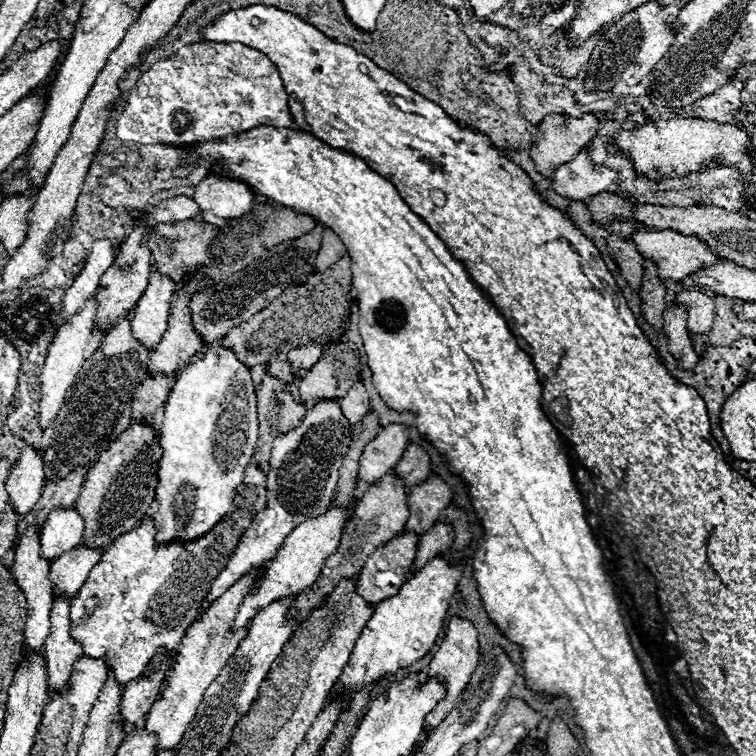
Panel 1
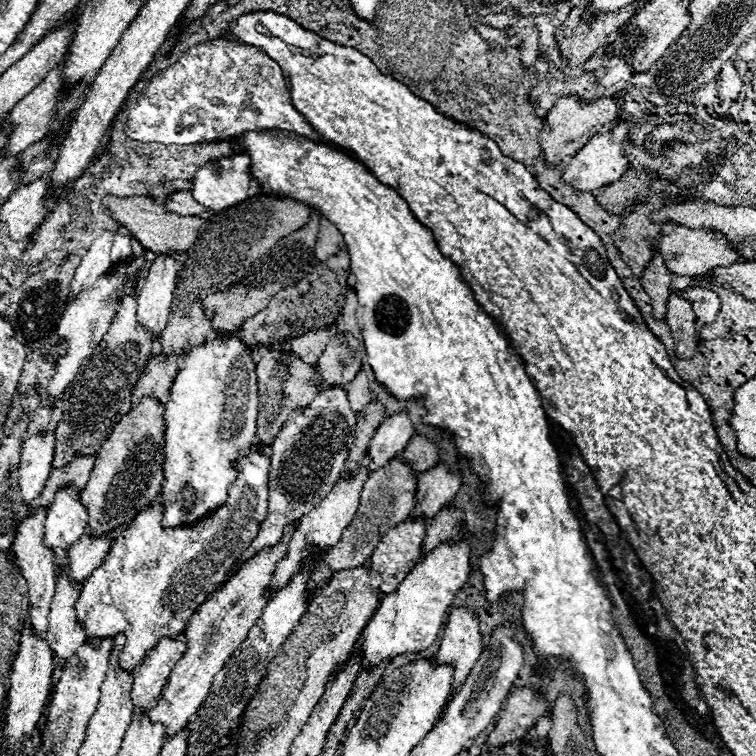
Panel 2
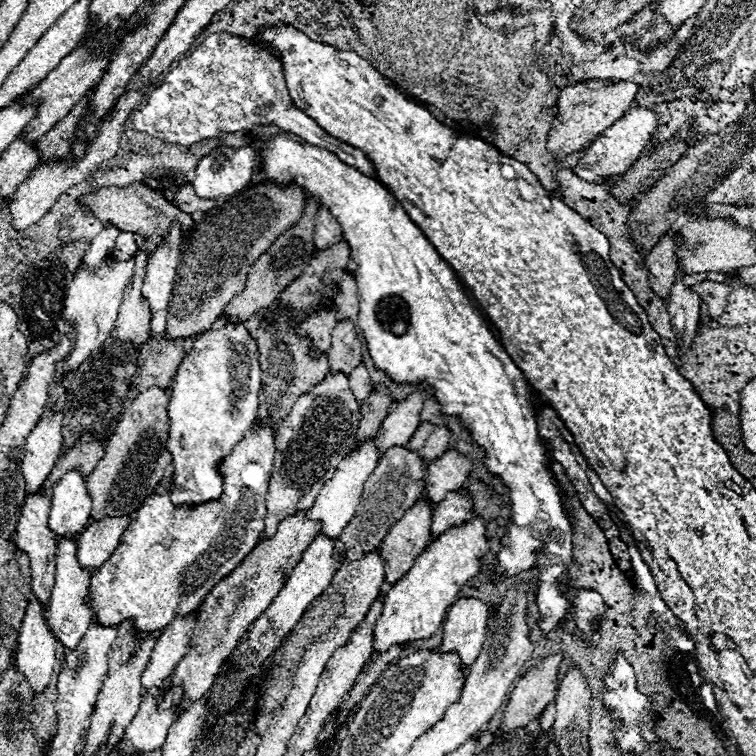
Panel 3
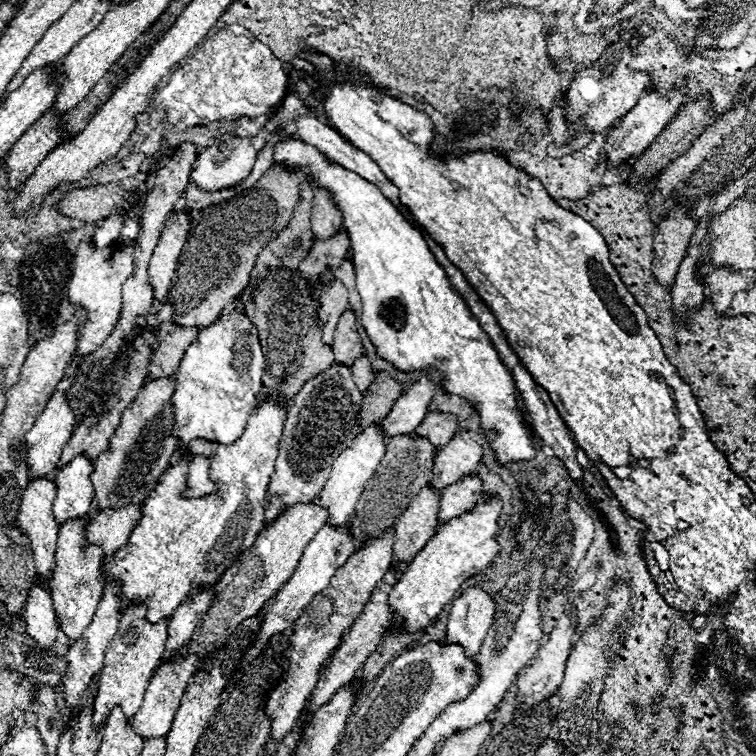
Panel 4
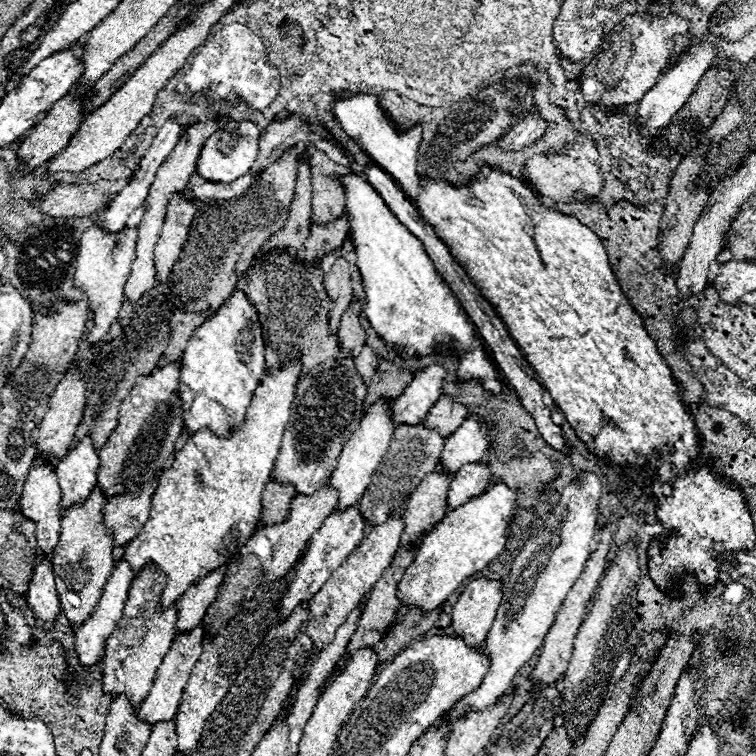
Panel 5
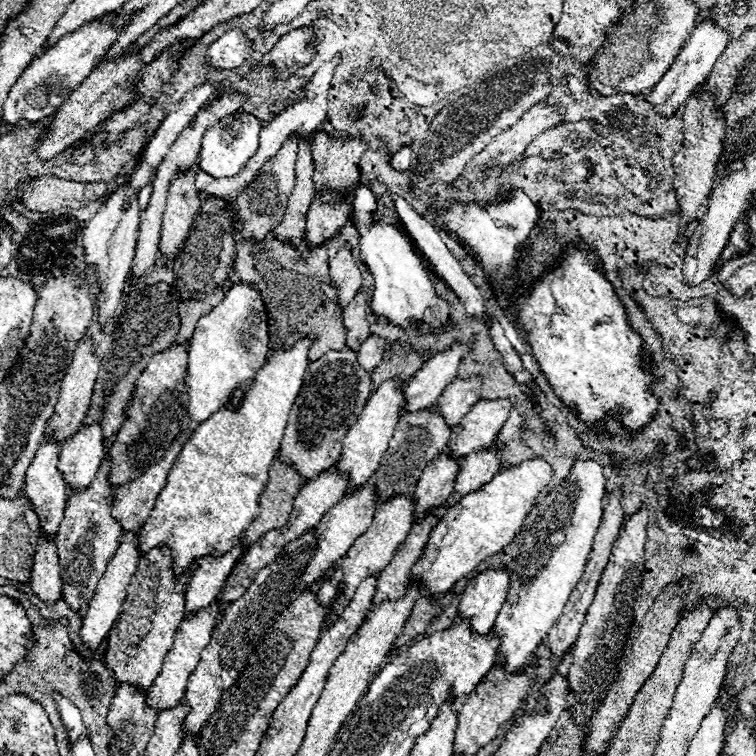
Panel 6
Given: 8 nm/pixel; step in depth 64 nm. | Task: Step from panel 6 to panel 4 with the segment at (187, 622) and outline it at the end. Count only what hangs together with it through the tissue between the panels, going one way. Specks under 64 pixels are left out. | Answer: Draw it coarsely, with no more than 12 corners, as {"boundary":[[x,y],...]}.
{"boundary":[[180,648],[152,676],[132,728],[164,736],[194,670]]}

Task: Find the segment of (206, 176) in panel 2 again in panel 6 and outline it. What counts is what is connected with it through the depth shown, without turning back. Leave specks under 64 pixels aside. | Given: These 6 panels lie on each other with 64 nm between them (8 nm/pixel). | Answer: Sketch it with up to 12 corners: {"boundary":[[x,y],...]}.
{"boundary":[[236,110],[212,124],[198,168],[240,172],[258,148],[260,120]]}

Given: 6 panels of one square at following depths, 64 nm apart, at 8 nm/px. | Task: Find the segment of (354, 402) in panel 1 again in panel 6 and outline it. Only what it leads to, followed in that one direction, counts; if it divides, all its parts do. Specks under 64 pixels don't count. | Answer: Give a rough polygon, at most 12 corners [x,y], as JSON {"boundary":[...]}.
{"boundary":[[374,336],[358,350],[360,366],[368,372],[378,366],[386,340]]}

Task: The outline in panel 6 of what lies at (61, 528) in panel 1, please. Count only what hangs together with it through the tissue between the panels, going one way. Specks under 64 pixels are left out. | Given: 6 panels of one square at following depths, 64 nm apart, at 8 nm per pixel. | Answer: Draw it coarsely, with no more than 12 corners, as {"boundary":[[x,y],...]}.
{"boundary":[[100,420],[62,446],[66,486],[86,488],[104,458]]}

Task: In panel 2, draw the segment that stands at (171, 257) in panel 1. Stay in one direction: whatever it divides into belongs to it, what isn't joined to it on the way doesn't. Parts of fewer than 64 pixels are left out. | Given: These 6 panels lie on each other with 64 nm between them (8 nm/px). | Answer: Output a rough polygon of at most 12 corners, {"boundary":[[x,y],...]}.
{"boundary":[[148,196],[102,206],[154,254],[190,250],[204,220]]}

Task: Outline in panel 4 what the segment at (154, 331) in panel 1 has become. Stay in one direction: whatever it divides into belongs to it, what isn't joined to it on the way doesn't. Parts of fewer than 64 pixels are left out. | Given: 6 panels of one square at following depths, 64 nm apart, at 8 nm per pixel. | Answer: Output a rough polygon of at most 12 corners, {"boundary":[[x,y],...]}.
{"boundary":[[172,210],[150,260],[158,300],[170,290],[190,210]]}

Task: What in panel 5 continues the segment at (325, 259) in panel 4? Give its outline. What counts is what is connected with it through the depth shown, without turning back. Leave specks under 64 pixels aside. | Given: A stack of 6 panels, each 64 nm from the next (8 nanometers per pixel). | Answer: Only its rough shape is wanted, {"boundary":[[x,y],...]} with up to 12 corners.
{"boundary":[[346,212],[324,226],[310,222],[304,260],[320,260],[350,232]]}

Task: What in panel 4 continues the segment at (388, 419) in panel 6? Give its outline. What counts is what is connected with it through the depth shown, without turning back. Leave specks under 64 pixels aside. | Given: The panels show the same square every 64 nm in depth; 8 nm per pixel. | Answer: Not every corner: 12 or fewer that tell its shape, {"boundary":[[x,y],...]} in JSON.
{"boundary":[[370,424],[334,460],[318,496],[344,524],[388,444]]}

